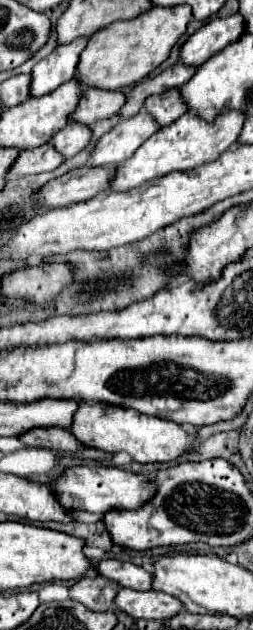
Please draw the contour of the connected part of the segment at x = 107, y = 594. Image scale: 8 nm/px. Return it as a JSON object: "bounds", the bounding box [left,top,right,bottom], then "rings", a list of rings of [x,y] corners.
{"bounds":[71,574,119,612],"rings":[[[101,574],[95,578],[81,578],[71,586],[71,598],[77,602],[83,602],[87,608],[95,612],[105,612],[111,610],[115,612],[115,596],[119,592],[119,584],[103,578]]]}

